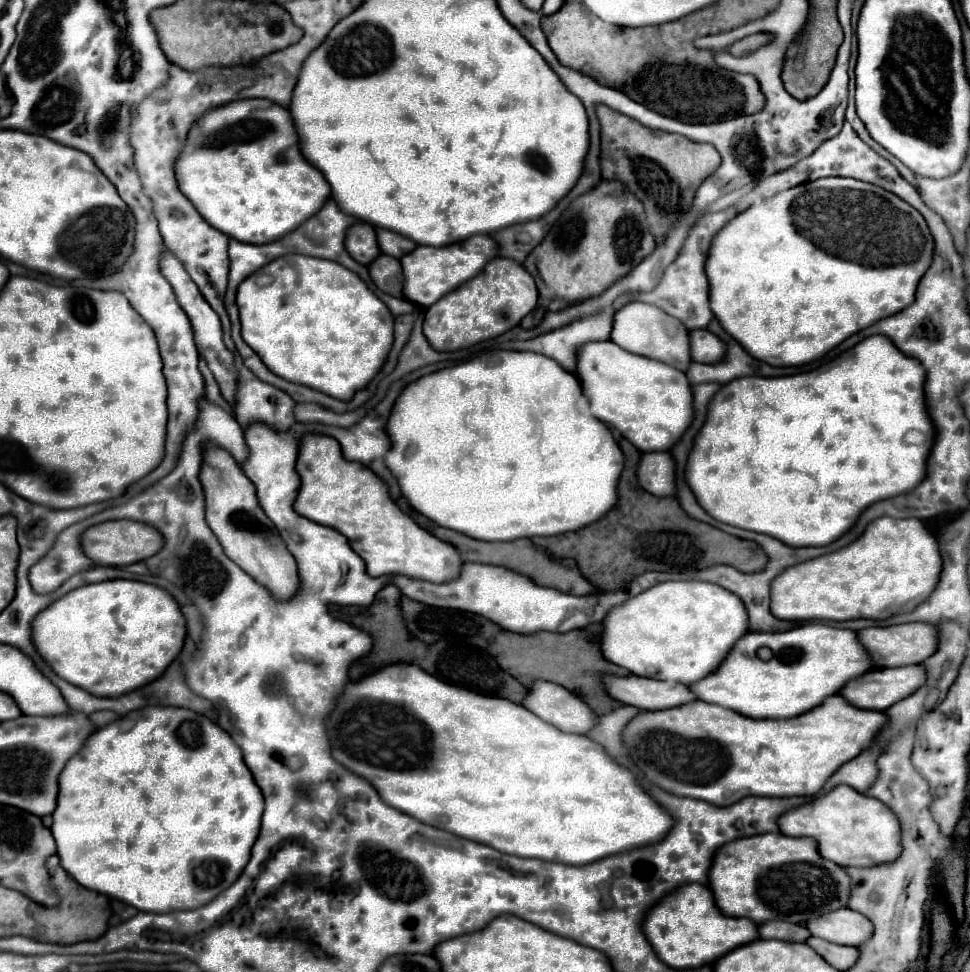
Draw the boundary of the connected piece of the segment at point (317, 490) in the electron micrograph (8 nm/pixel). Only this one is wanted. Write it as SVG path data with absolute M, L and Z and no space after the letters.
M311 434L301 440L297 474L301 476L295 510L323 526L331 526L347 536L351 548L365 560L371 576L403 574L415 580L443 584L457 580L463 560L459 552L427 530L419 528L399 506L391 500L387 484L363 464L343 458L339 442L331 436Z

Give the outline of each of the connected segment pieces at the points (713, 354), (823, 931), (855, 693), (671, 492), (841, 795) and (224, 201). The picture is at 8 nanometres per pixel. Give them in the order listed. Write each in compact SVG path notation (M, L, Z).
M695 330L691 332L691 356L695 362L703 364L717 364L723 360L727 346L709 330Z
M841 908L839 912L831 912L831 916L821 916L819 920L811 920L807 928L817 938L855 948L865 944L873 934L871 920L849 908Z
M921 664L901 668L877 668L871 676L843 688L843 696L857 708L885 712L899 700L927 684L927 670Z
M669 452L641 454L641 464L637 470L639 484L653 496L675 496L675 460Z
M847 786L833 788L817 800L799 806L795 812L787 812L787 816L783 816L783 834L815 838L823 856L827 856L827 860L835 860L839 866L871 868L891 864L903 854L901 822L897 814L881 800L855 792Z
M263 98L239 100L207 112L203 120L193 124L175 166L179 188L193 202L197 212L229 238L249 244L269 244L283 238L315 216L331 198L331 186L325 176L311 166L299 150L299 136L291 112Z

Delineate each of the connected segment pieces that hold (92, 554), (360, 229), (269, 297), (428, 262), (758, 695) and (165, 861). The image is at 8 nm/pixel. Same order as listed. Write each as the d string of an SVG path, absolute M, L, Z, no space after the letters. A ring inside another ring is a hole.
M111 520L111 522L103 522L95 528L89 528L83 534L83 548L85 554L103 566L129 566L141 560L147 560L151 556L155 556L165 544L163 534L157 528L151 528L149 524L143 522L135 522L135 520Z
M355 224L345 238L345 248L351 254L353 260L357 260L363 266L369 266L379 254L379 244L373 226L369 224Z
M287 254L241 282L237 290L241 336L259 354L263 364L283 380L319 390L337 400L351 400L383 368L393 348L395 318L389 308L351 270L323 258Z
M471 236L471 240L463 240L459 244L451 244L447 248L431 248L431 246L417 246L415 252L403 256L403 274L407 276L407 288L403 294L409 302L429 308L445 294L457 290L467 280L475 278L489 260L499 254L499 246L491 236Z
M805 624L789 632L749 632L735 644L731 656L723 662L723 668L715 676L707 676L699 684L691 684L699 692L699 700L711 702L729 710L735 710L749 718L795 718L817 706L821 706L829 696L841 692L841 688L875 668L875 662L867 648L861 644L857 632L847 628L831 628L827 624Z
M147 706L135 712L129 712L127 716L99 728L93 736L89 736L85 748L79 752L79 756L73 756L61 776L59 776L59 798L57 808L53 810L53 838L57 842L57 854L61 858L63 868L85 888L97 890L101 894L107 894L111 898L117 898L125 904L135 906L143 912L155 912L165 914L173 910L195 910L205 904L209 904L215 896L219 896L223 890L235 884L235 880L241 876L243 868L251 860L251 848L259 836L261 828L261 816L263 816L263 796L257 788L249 768L243 762L241 748L223 732L215 722L211 722L207 716L197 714L193 710L185 708L159 708L159 706Z

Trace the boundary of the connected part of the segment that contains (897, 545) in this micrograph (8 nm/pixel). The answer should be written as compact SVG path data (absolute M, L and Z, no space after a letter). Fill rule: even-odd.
M879 518L853 544L789 568L771 584L771 612L779 620L887 620L925 602L943 570L939 544L921 520Z

